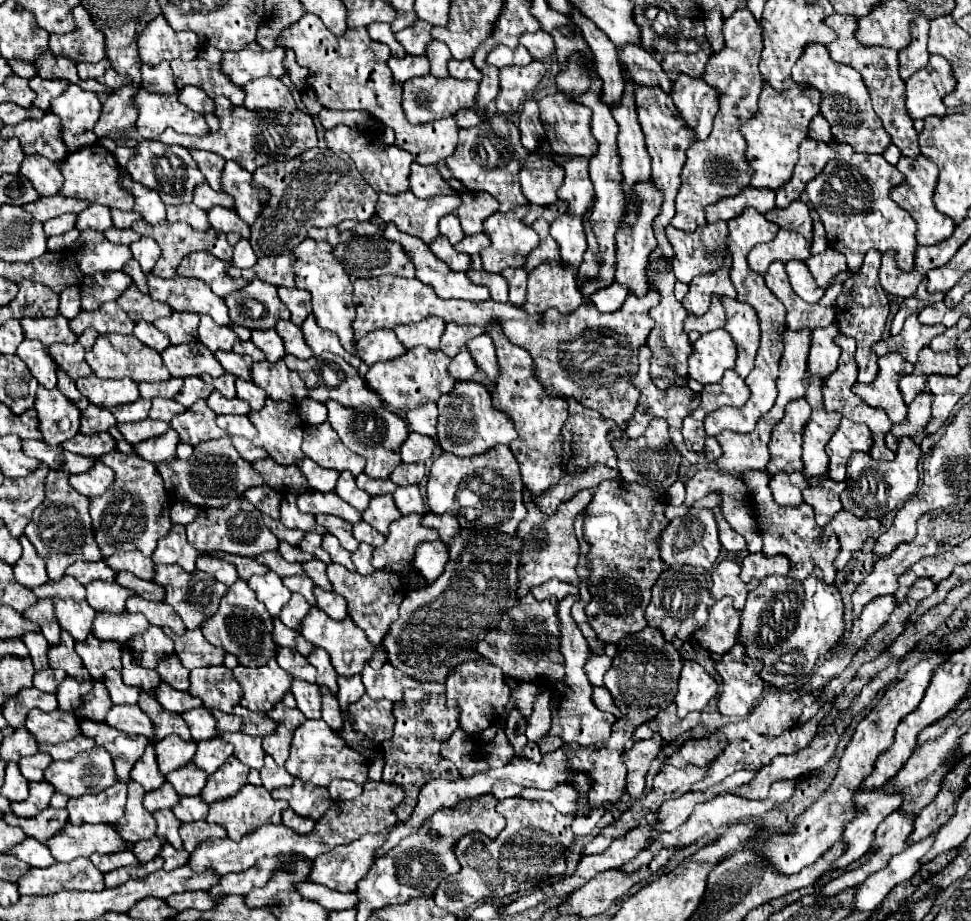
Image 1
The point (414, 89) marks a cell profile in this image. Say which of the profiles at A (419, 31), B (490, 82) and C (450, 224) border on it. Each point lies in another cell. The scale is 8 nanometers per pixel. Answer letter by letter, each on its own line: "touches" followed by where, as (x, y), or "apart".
A: apart
B: touches (477, 91)
C: apart

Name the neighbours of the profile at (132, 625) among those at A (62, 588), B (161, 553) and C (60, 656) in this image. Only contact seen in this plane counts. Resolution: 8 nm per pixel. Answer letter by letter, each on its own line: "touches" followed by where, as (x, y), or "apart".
A: apart
B: apart
C: apart

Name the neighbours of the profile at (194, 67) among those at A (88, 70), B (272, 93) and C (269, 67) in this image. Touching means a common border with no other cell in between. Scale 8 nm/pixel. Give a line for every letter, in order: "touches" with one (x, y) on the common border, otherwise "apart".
A: apart
B: touches (243, 96)
C: touches (228, 77)

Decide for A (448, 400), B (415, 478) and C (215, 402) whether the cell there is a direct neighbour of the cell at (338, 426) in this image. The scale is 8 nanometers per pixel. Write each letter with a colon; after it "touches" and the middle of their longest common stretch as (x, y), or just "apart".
A: apart
B: touches (394, 469)
C: apart

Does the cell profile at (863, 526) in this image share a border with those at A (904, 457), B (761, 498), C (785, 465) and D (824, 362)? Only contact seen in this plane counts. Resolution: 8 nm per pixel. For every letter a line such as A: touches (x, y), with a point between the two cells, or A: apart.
A: touches (859, 516)
B: touches (838, 542)
C: apart
D: apart

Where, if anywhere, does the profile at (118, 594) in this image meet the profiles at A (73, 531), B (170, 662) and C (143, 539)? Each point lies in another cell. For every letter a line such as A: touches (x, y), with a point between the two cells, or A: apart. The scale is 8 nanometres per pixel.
A: apart
B: apart
C: apart

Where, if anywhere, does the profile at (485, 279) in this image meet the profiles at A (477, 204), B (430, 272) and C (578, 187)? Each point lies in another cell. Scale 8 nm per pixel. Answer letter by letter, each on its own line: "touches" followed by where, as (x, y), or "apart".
A: apart
B: touches (479, 284)
C: apart

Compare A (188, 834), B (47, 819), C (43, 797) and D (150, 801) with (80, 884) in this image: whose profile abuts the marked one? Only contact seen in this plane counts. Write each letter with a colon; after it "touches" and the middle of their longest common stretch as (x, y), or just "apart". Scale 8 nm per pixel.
A: apart
B: apart
C: apart
D: apart

